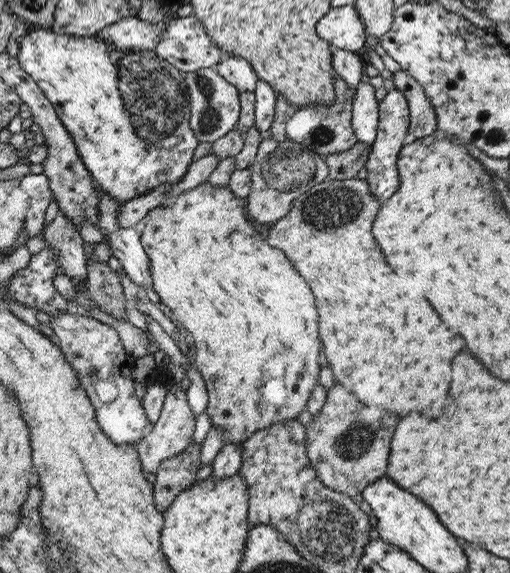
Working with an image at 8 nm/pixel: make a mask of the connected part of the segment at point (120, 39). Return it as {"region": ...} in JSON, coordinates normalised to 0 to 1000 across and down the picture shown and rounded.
{"region":[[[322,28],[306,44],[294,44],[292,38],[275,37],[267,30],[239,31],[204,45],[182,65],[200,75],[220,77],[231,87],[294,89],[310,77],[320,45],[331,33]]]}

